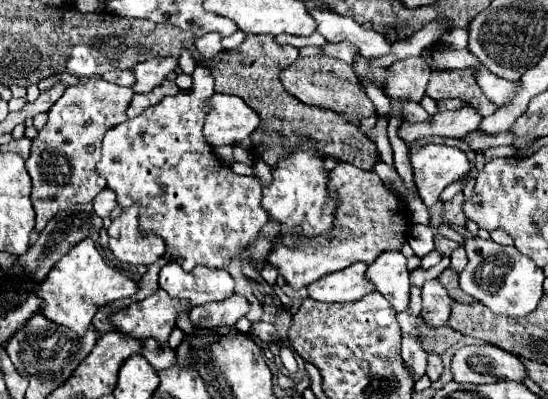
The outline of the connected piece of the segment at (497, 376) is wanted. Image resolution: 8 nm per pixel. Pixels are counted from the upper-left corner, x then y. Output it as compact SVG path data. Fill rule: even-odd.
M487 343L461 347L453 357L451 373L457 383L523 381L527 377L525 365L515 355Z

